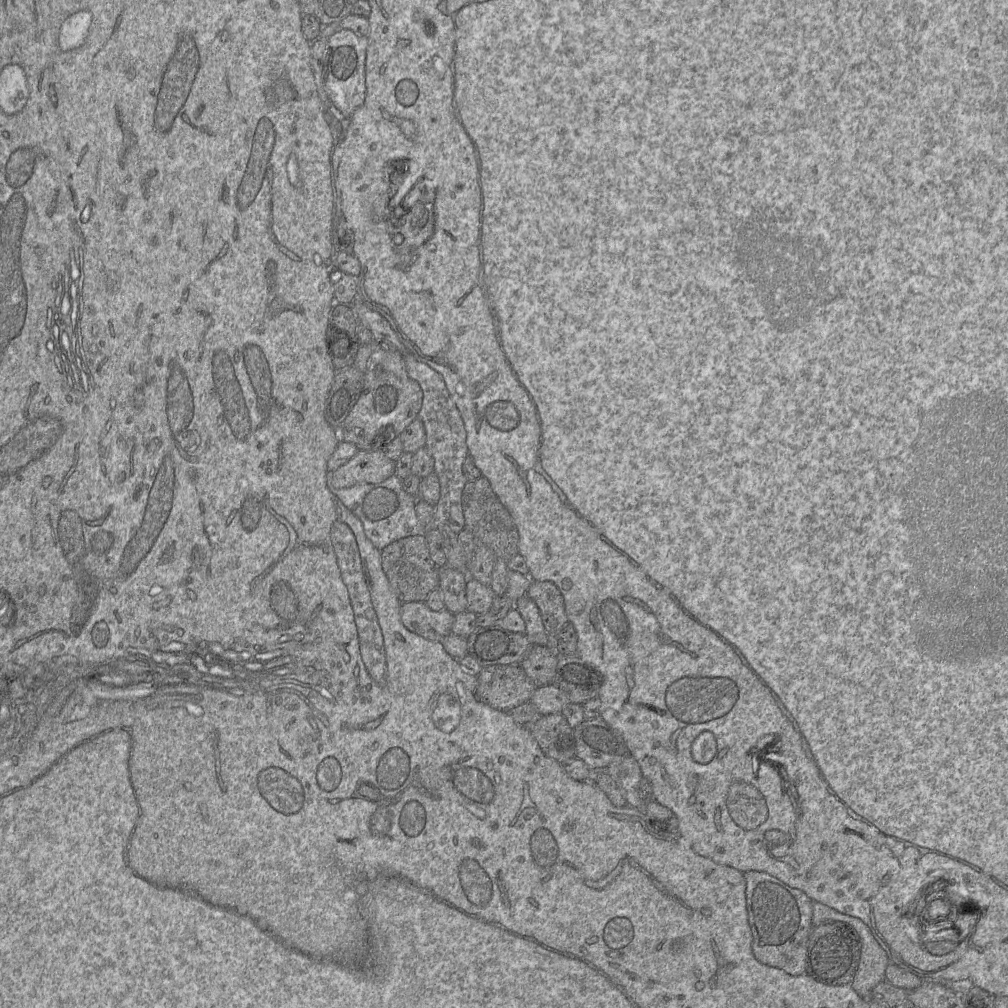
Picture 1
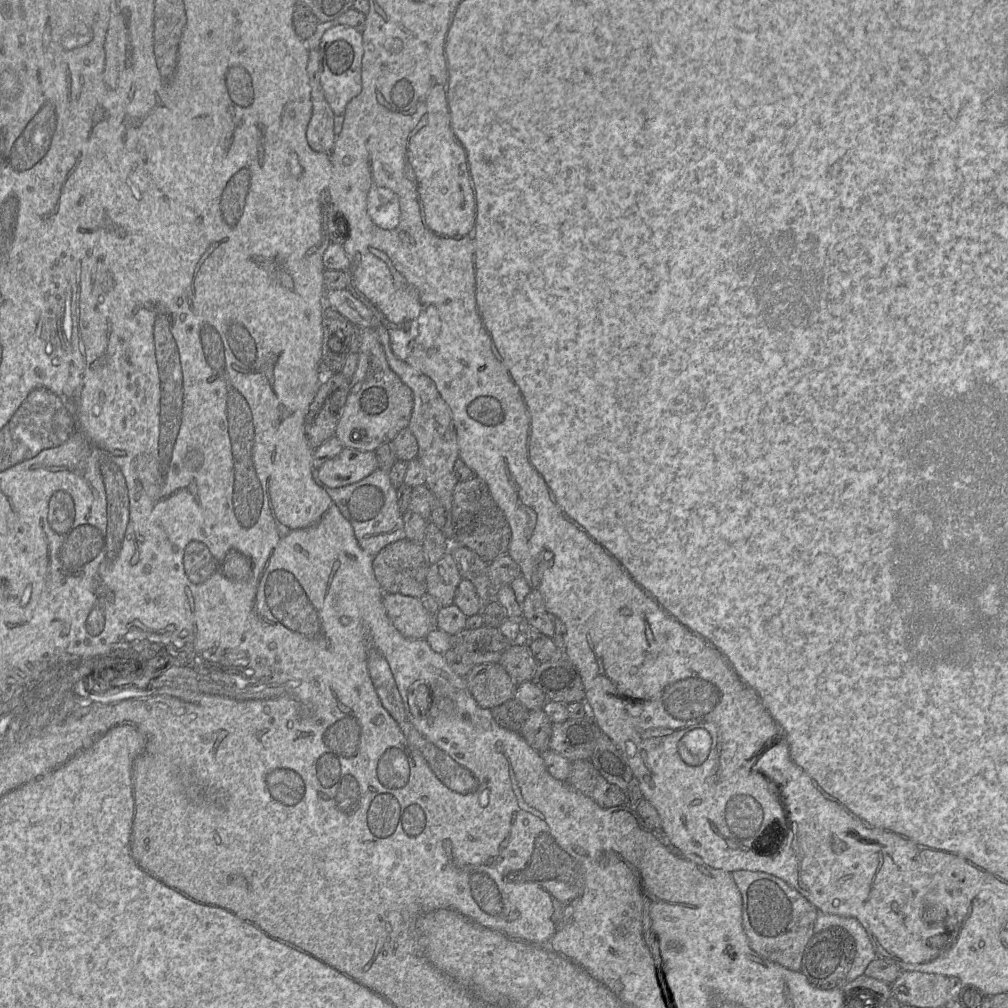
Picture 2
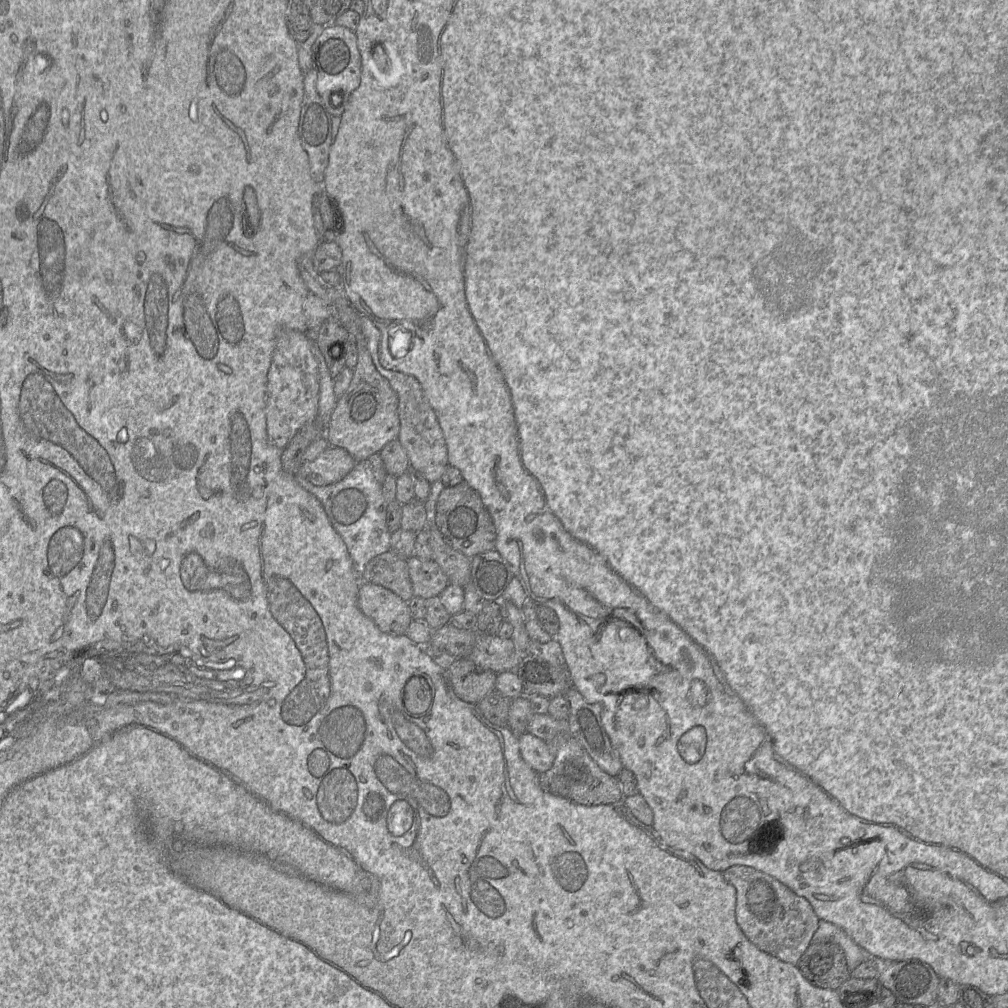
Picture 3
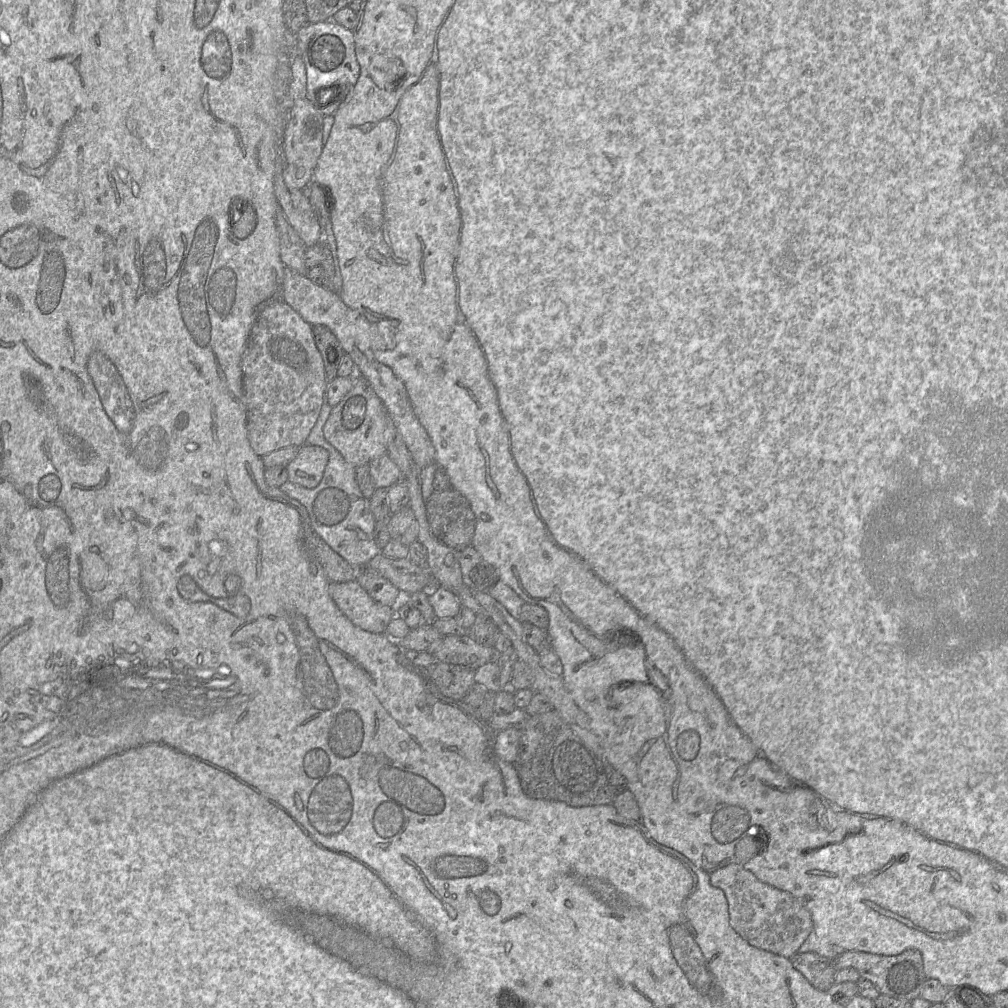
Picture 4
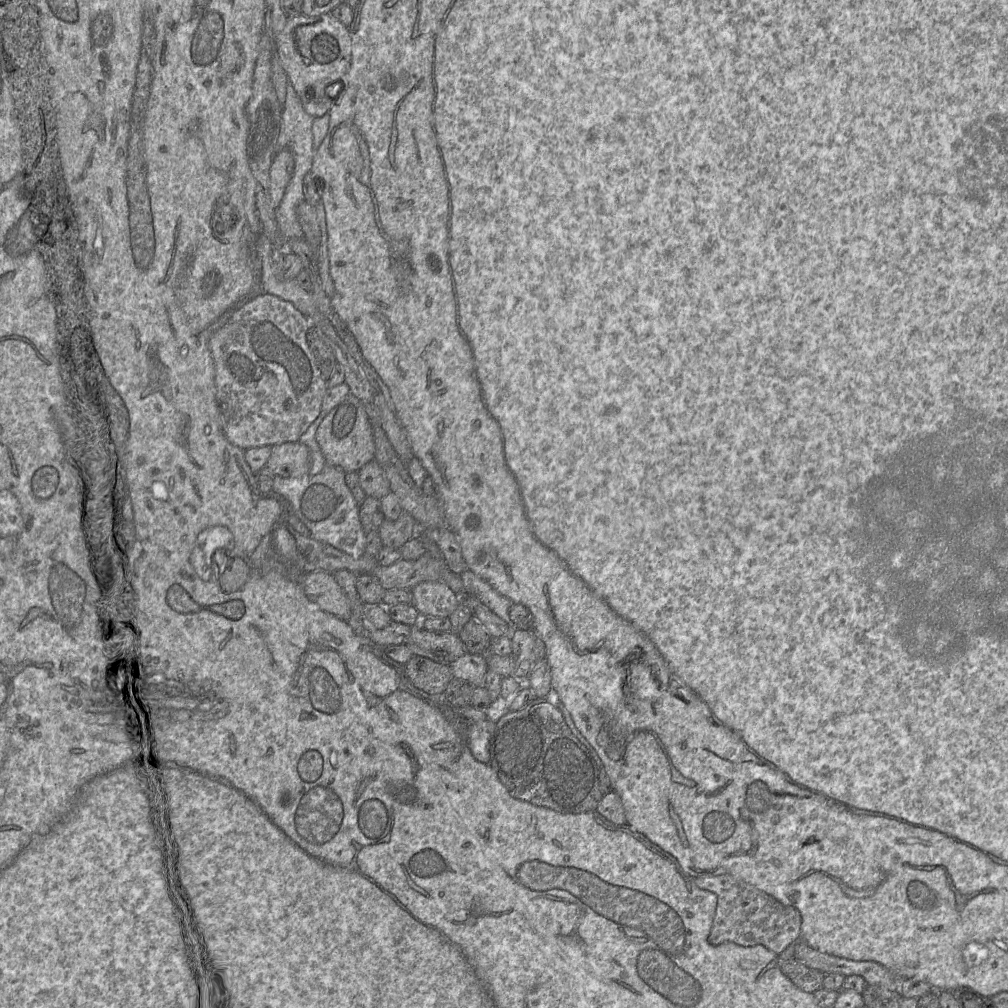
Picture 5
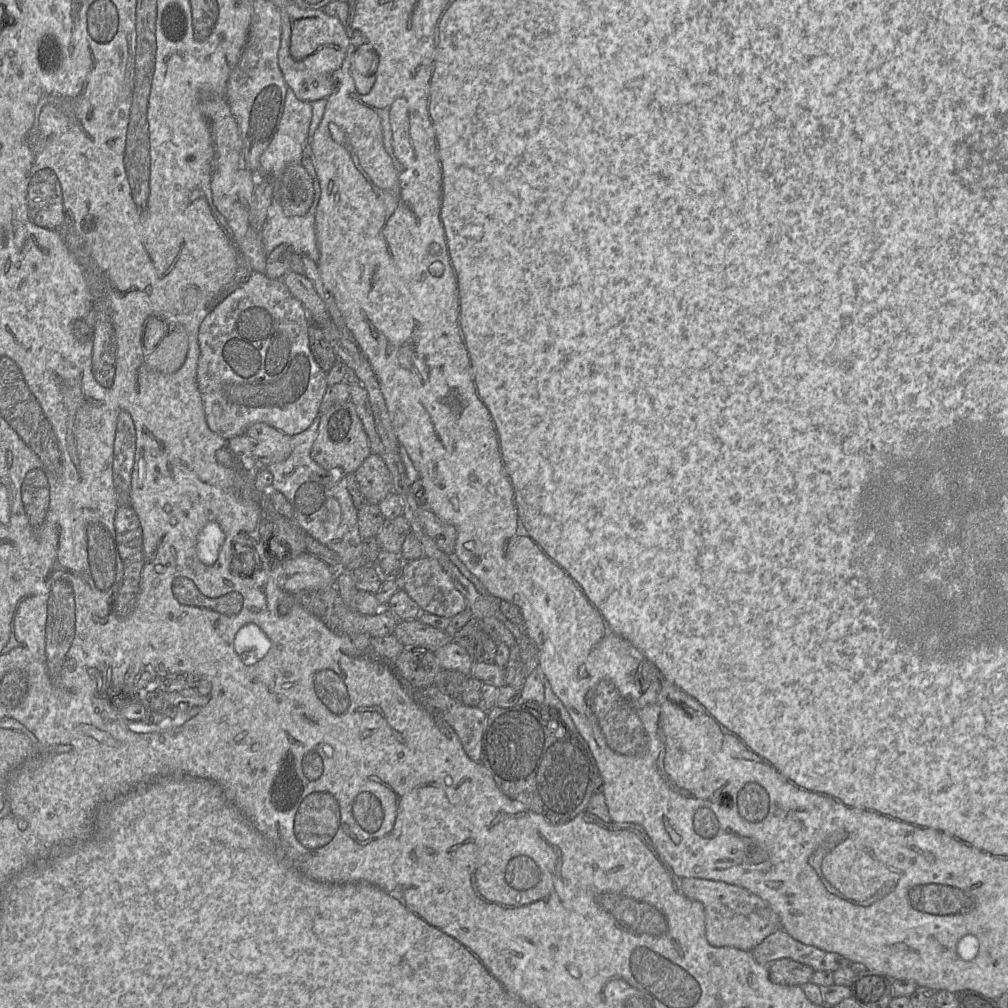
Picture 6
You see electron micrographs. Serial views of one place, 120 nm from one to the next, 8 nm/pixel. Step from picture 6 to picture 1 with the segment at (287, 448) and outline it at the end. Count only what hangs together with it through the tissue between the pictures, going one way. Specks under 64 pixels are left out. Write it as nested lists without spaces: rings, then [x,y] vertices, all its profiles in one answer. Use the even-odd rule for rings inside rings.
[[[381,449],[359,450],[347,463],[329,473],[328,486],[351,487],[358,483],[381,483],[395,475],[395,462]]]

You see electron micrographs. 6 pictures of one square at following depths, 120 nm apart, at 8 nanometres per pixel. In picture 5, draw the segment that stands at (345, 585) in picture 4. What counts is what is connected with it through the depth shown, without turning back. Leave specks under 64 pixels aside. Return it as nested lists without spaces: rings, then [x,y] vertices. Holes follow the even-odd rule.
[[[314,571],[305,573],[300,584],[312,603],[345,621],[350,616],[350,602],[332,573]]]

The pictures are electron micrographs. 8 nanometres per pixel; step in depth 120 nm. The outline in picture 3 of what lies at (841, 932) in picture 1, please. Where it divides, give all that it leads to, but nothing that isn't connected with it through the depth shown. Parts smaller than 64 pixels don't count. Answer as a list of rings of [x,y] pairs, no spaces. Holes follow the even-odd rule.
[[[811,942],[797,967],[814,986],[838,989],[850,978],[850,970],[843,949],[834,942]]]

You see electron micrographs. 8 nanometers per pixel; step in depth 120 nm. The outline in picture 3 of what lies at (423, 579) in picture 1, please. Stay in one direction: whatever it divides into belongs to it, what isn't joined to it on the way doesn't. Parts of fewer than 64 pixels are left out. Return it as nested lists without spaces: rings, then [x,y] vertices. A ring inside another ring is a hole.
[[[390,549],[366,563],[360,570],[360,576],[362,582],[389,589],[404,601],[409,601],[413,597],[407,558]]]

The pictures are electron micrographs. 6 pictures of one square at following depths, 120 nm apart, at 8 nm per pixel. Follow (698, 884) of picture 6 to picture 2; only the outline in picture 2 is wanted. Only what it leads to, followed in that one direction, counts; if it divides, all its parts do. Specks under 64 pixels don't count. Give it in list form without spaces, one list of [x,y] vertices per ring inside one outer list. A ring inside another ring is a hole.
[[[737,870],[731,875],[742,896],[742,925],[752,950],[766,960],[800,971],[806,946],[814,934],[816,907],[772,874]]]

